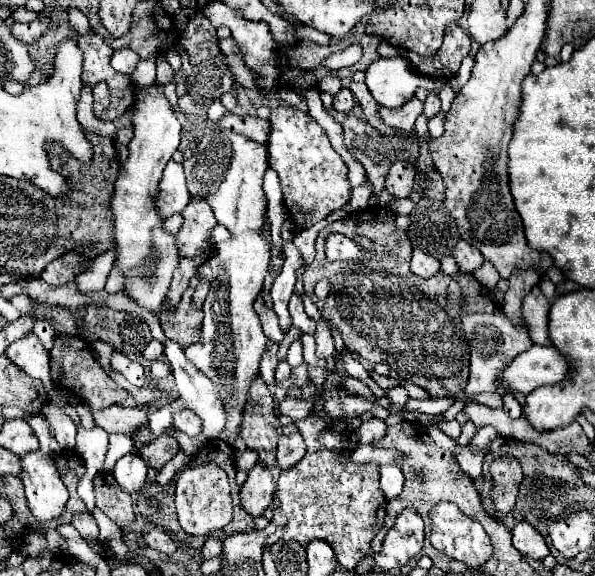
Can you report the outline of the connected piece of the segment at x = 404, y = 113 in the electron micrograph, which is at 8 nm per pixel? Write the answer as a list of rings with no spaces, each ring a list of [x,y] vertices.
[[[412,98],[412,100],[408,100],[406,104],[402,104],[398,108],[380,106],[378,114],[380,114],[382,122],[388,124],[390,128],[410,132],[410,130],[414,130],[414,122],[422,114],[422,108],[424,108],[424,104],[418,98]]]

